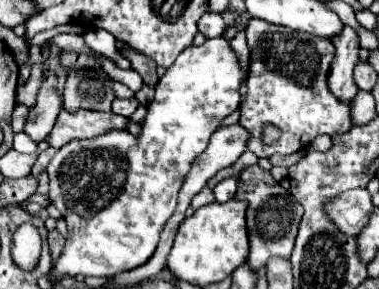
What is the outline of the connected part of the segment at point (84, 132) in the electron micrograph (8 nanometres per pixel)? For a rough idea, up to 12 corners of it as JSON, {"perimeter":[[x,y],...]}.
{"perimeter":[[61,111],[47,135],[55,149],[69,139],[91,139],[125,129],[127,119],[109,111]]}

